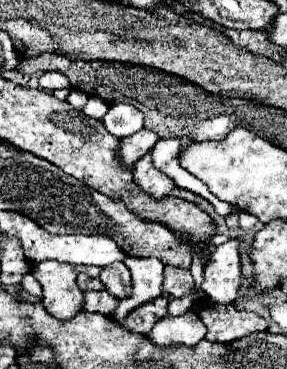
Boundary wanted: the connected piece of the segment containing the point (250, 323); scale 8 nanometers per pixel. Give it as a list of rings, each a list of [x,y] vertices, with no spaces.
[[[203,297],[197,299],[191,307],[193,313],[201,317],[201,321],[207,327],[207,341],[213,343],[231,343],[235,339],[247,337],[257,331],[267,331],[269,323],[245,309],[237,309],[235,305],[215,305],[211,299]]]

